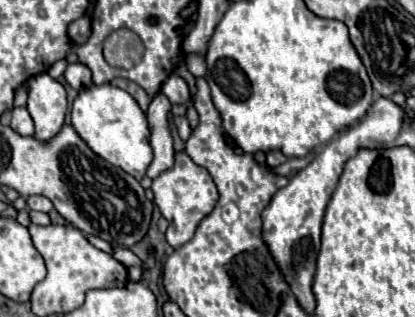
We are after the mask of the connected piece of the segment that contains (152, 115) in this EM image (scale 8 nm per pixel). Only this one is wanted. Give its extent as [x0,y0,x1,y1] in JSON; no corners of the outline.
[148,92,174,178]

